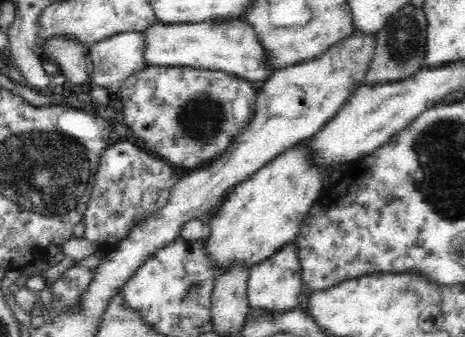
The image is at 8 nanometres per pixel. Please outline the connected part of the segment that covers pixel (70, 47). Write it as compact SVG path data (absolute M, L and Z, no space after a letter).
M51 38L43 55L51 58L57 63L60 73L71 86L81 86L90 78L86 64L86 55L89 50L81 47L78 42L70 42L64 38Z

